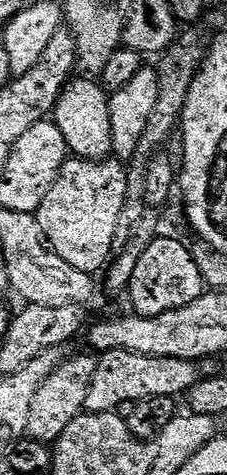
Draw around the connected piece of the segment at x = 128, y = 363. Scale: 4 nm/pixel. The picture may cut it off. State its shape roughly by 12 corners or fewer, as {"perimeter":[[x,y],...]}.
{"perimeter":[[109,349],[85,395],[88,413],[119,403],[182,398],[193,361]]}

